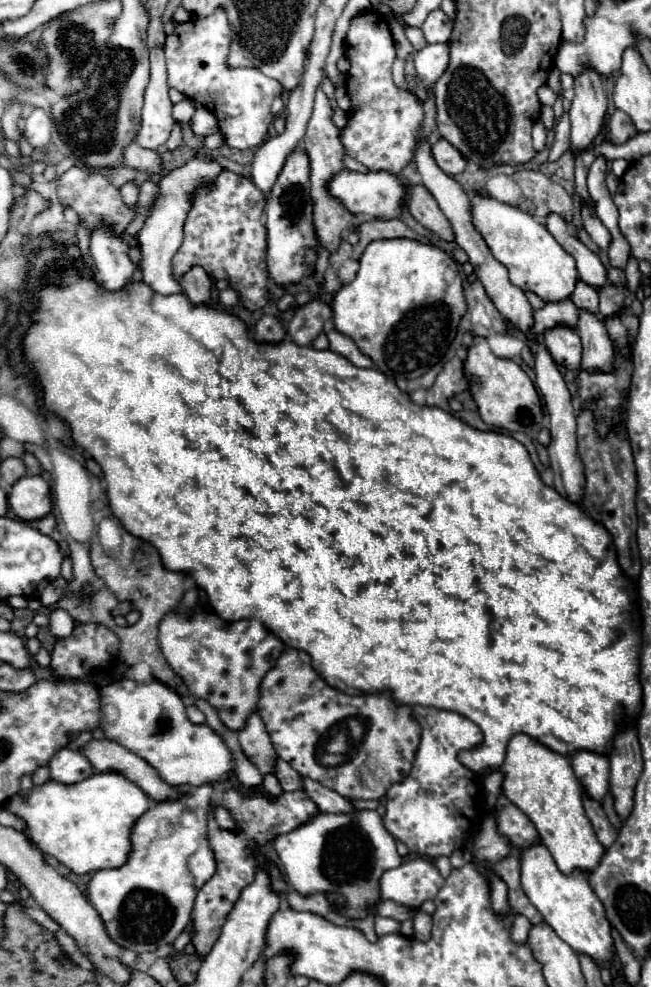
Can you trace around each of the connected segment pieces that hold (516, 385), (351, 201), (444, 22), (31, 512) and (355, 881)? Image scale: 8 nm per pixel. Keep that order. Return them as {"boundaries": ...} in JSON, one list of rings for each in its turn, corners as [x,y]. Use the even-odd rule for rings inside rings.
{"boundaries":[[[[473,335],[467,357],[463,361],[463,373],[469,381],[469,393],[477,403],[479,415],[487,425],[507,429],[507,431],[525,431],[529,437],[537,435],[543,429],[543,411],[539,395],[527,377],[527,373],[511,359],[499,359],[491,349],[485,337]]],[[[345,169],[343,173],[339,173],[337,177],[333,177],[329,181],[329,193],[337,199],[341,199],[341,203],[357,217],[363,215],[373,215],[373,217],[399,217],[401,213],[401,201],[405,197],[405,189],[401,185],[401,181],[391,175],[391,173],[357,173],[357,171],[349,171]]],[[[435,9],[433,13],[429,13],[421,29],[425,33],[427,43],[445,43],[449,41],[449,35],[453,31],[453,21],[441,9]]],[[[25,475],[15,481],[9,489],[9,507],[13,513],[23,521],[41,519],[51,513],[51,497],[49,497],[49,483],[43,477]]],[[[353,809],[351,813],[339,815],[317,813],[307,823],[277,837],[273,847],[285,867],[291,887],[299,895],[343,895],[345,903],[331,903],[335,913],[349,919],[365,919],[373,915],[377,937],[401,933],[399,921],[377,915],[373,907],[381,903],[381,875],[389,869],[395,869],[403,861],[395,849],[395,839],[385,831],[377,811]]]]}

